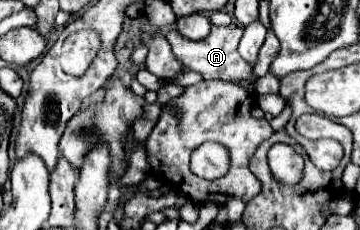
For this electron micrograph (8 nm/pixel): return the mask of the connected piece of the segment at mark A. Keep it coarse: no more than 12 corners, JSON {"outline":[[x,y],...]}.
{"outline":[[211,27],[201,41],[167,33],[173,55],[205,81],[253,73],[237,51],[243,29]]}

